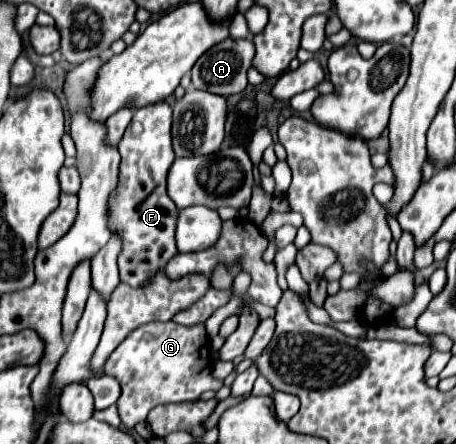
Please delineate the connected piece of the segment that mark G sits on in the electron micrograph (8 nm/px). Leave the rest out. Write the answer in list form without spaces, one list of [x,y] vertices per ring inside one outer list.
[[[150,322],[132,330],[122,344],[108,356],[104,364],[104,372],[114,376],[122,386],[122,396],[118,398],[118,414],[126,428],[134,428],[138,422],[144,422],[148,412],[158,404],[180,404],[180,402],[196,402],[202,392],[222,388],[222,380],[212,376],[212,366],[202,368],[202,348],[208,348],[208,336],[204,324],[180,326],[172,322]]]

